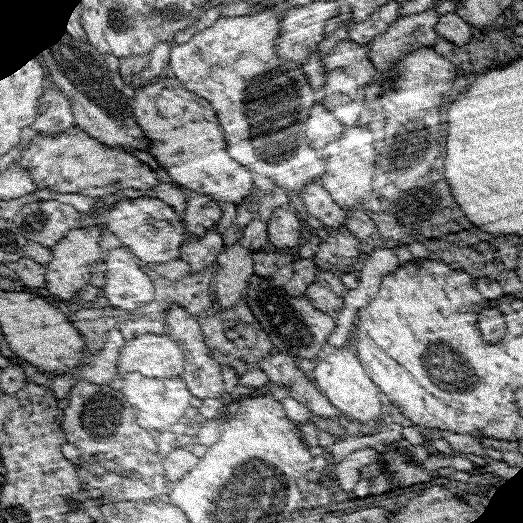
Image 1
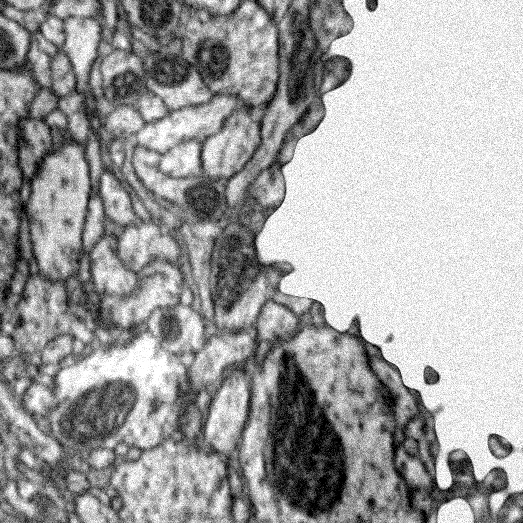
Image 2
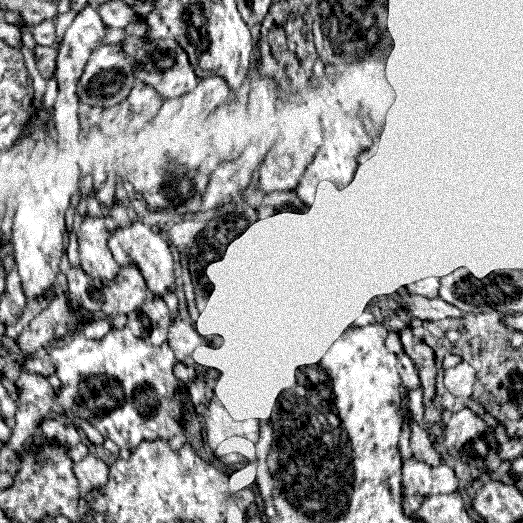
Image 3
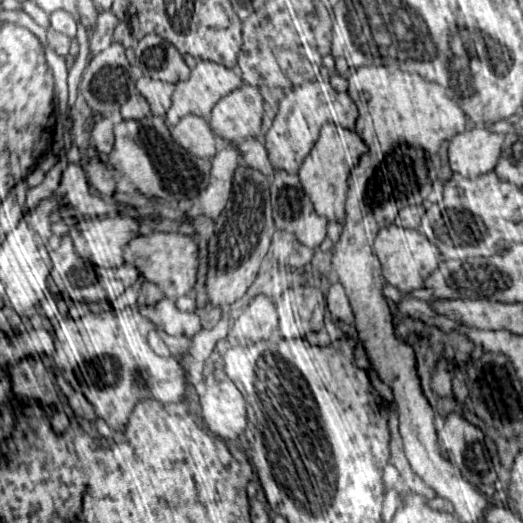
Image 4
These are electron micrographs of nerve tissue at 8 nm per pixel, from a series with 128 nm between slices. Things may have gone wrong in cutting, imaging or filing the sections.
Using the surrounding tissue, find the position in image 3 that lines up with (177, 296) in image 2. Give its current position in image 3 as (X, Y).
(154, 297)

